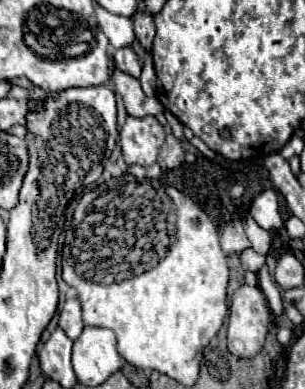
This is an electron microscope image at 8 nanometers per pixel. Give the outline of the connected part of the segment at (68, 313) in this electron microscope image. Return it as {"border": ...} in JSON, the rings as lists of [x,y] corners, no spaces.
{"border":[[[67,299],[59,315],[59,327],[65,331],[69,339],[77,339],[81,335],[83,321],[81,321],[81,305],[77,299]]]}

